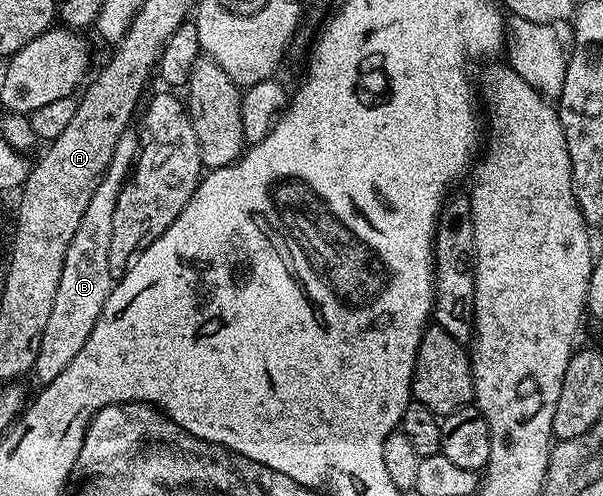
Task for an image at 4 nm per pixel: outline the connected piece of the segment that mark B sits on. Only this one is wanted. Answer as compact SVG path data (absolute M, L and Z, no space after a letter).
M127 130L120 142L116 142L112 162L100 186L96 186L96 194L92 194L84 210L84 218L80 218L80 226L76 226L76 234L68 245L68 254L64 254L64 270L60 273L60 287L56 289L52 318L48 318L48 326L44 326L40 354L36 354L32 369L32 376L39 380L39 385L50 384L56 374L68 370L68 362L80 354L84 342L88 342L88 334L92 334L92 326L96 326L96 318L100 318L100 310L104 310L104 302L108 302L108 294L116 283L108 266L108 246L112 246L112 214L116 214L120 190L133 169L137 155L138 133Z

